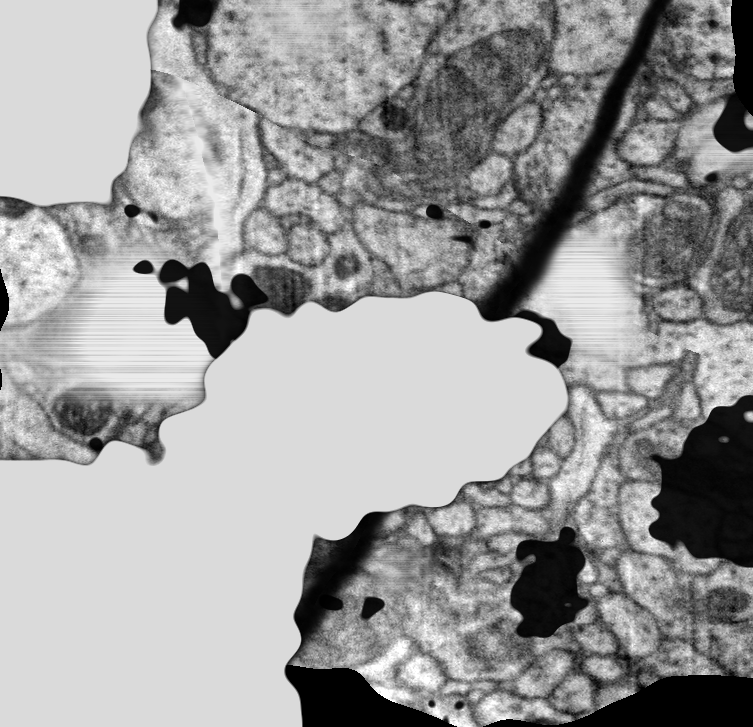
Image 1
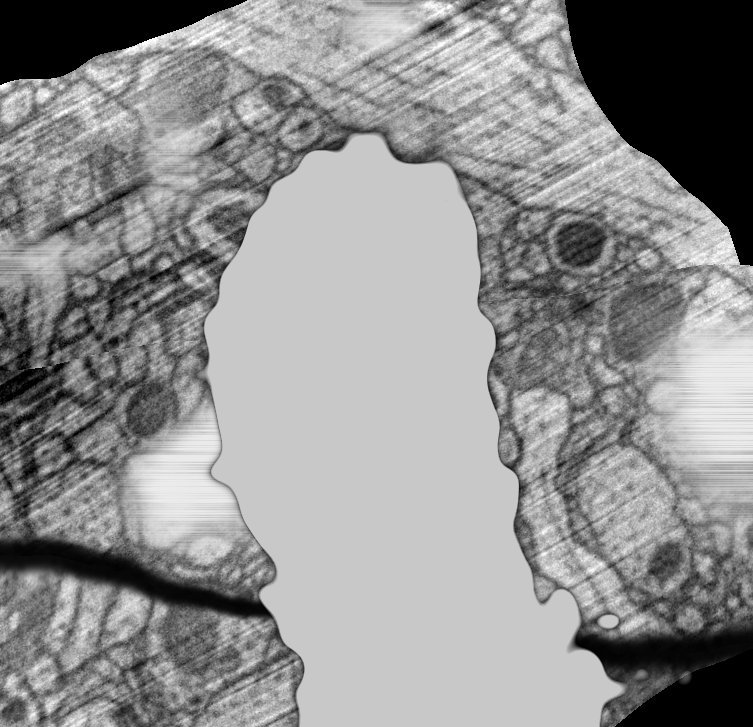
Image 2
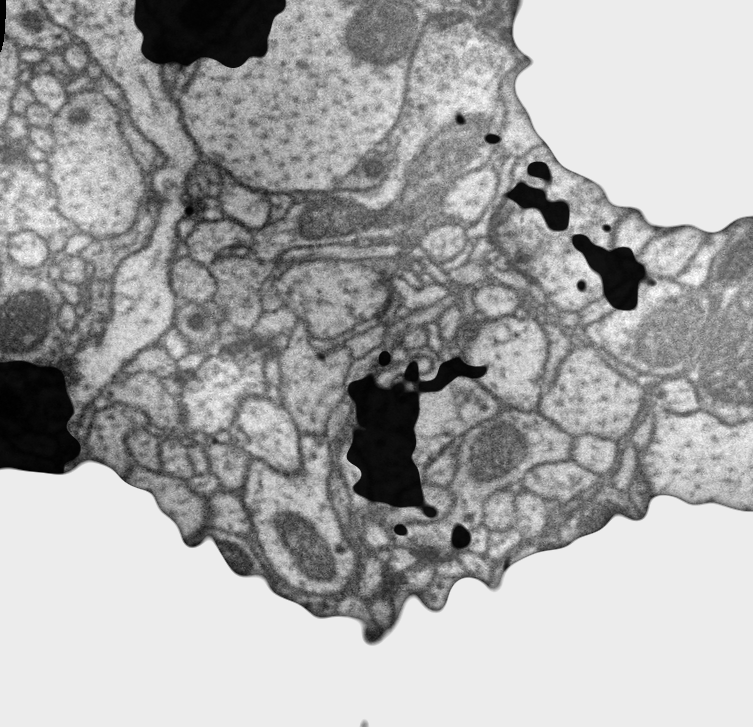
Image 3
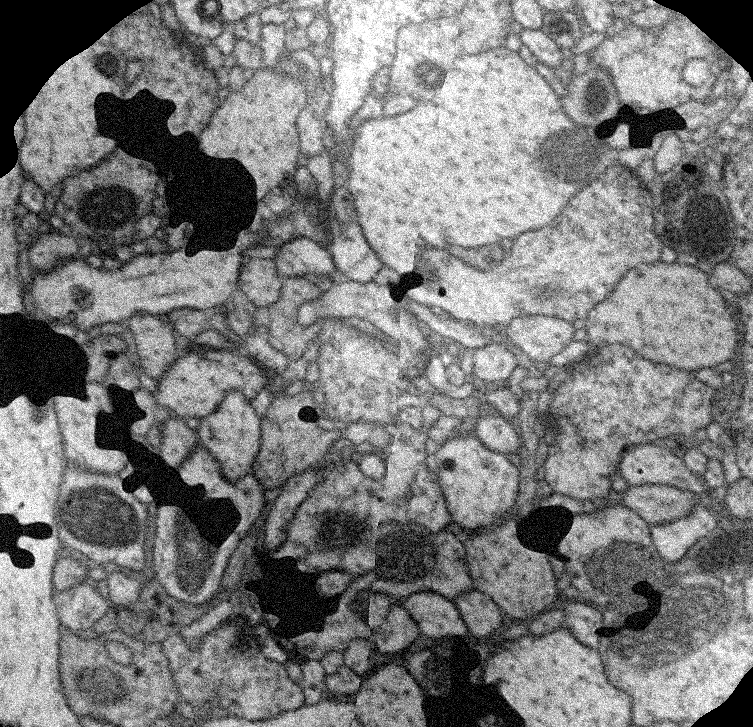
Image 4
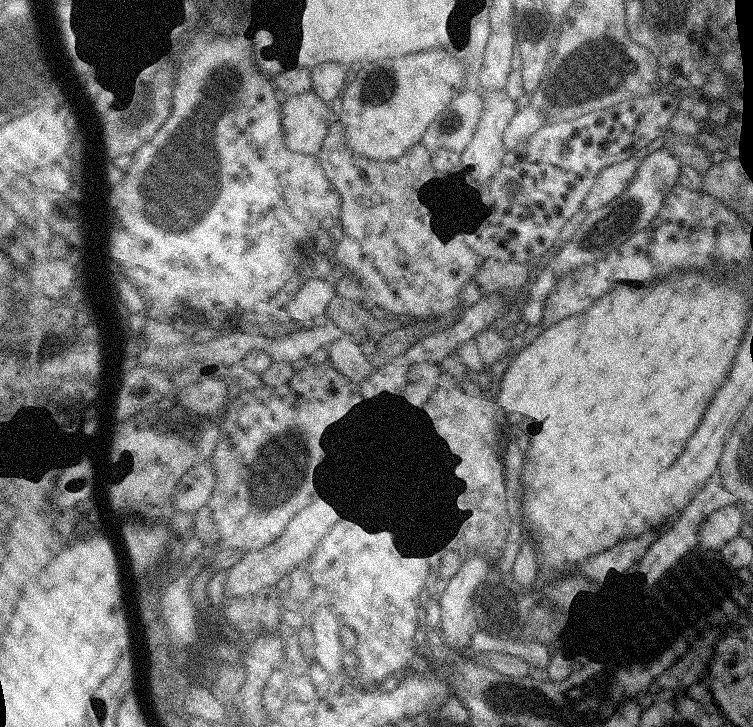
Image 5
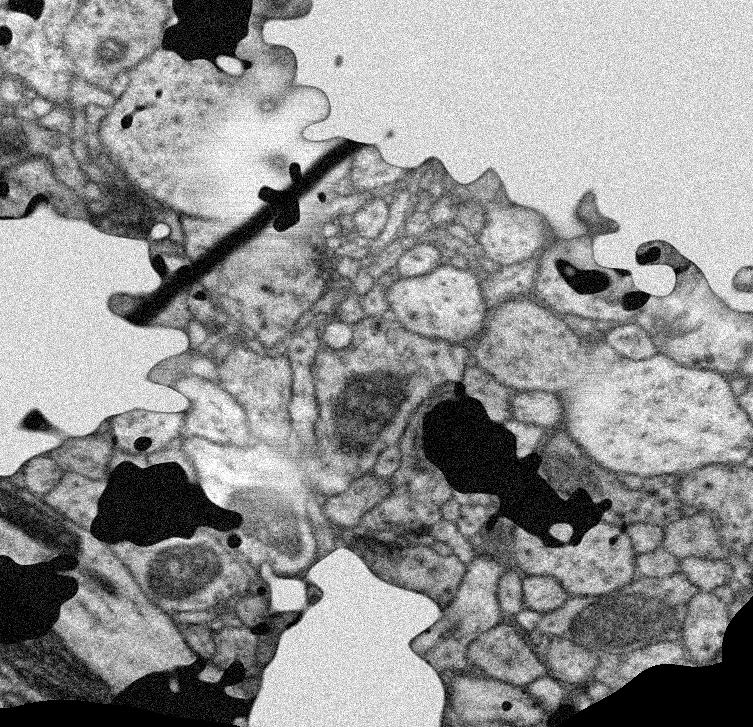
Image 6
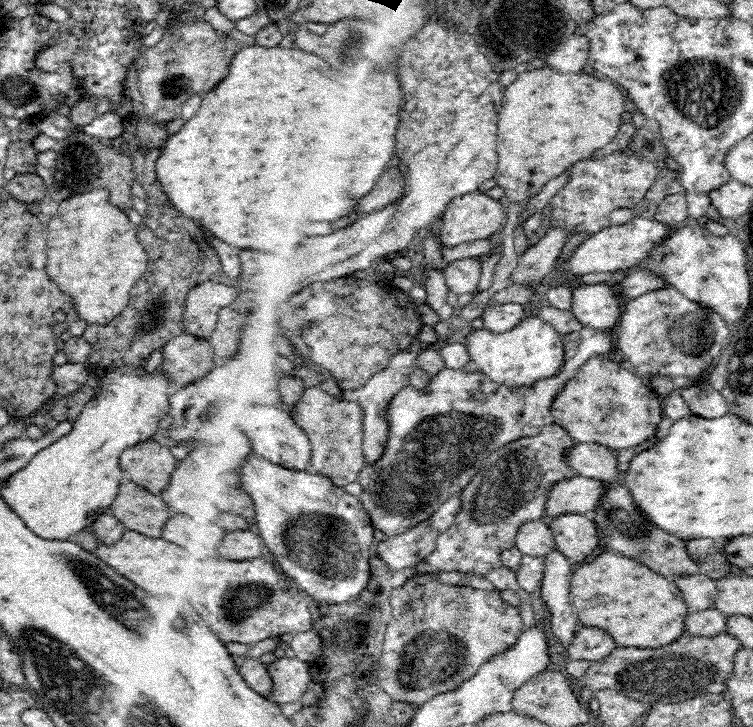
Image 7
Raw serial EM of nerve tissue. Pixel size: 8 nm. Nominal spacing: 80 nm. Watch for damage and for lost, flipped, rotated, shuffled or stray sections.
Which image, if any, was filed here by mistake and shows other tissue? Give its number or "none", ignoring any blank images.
5

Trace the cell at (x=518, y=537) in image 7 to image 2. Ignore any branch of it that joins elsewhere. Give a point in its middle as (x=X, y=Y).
(x=133, y=362)

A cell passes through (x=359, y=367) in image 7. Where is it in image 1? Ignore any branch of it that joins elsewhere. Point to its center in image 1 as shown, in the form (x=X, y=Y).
(x=422, y=252)

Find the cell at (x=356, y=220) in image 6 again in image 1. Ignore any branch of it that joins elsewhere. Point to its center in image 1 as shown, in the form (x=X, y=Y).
(x=487, y=178)

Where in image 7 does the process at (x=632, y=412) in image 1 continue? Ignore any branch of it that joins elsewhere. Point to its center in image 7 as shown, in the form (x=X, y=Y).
(x=579, y=494)

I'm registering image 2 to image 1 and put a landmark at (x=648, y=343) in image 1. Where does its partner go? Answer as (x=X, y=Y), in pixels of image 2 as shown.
(x=57, y=502)

